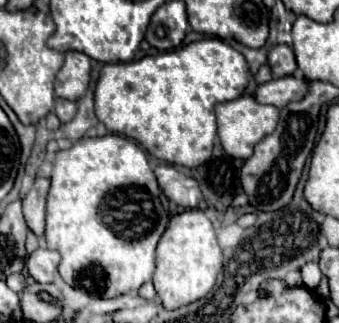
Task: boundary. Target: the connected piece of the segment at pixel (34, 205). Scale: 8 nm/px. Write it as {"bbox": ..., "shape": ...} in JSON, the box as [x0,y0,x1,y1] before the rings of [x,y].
{"bbox":[22,178,50,240],"shape":[[[36,178],[32,190],[22,200],[22,210],[28,228],[44,240],[44,226],[46,226],[46,194],[48,194],[50,182],[46,178]]]}

